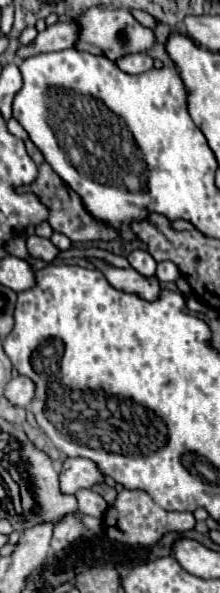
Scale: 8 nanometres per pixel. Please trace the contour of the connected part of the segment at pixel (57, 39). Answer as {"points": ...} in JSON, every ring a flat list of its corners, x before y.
{"points":[[61,20,53,26,47,26,45,32,39,32,35,42,31,46,19,48,17,54,21,58,27,58,27,56,33,56,33,54,39,54,39,52,73,48,75,42,77,42,79,32,81,32,81,26,77,24,77,20]]}

